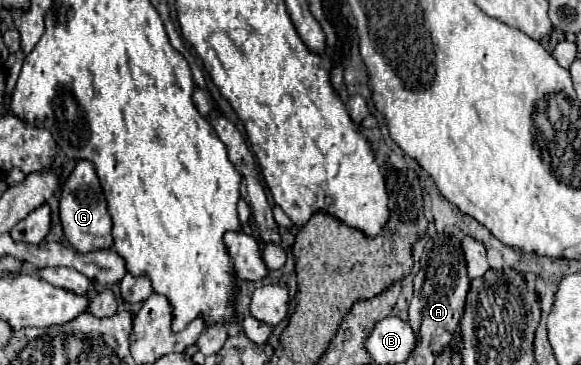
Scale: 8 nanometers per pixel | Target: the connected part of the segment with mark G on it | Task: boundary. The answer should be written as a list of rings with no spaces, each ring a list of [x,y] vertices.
[[[79,160],[73,172],[69,174],[69,178],[65,180],[61,188],[61,200],[59,200],[59,218],[61,218],[65,238],[77,252],[91,252],[99,248],[109,248],[113,244],[113,236],[111,236],[113,222],[107,212],[107,202],[99,178],[95,174],[93,162]]]

